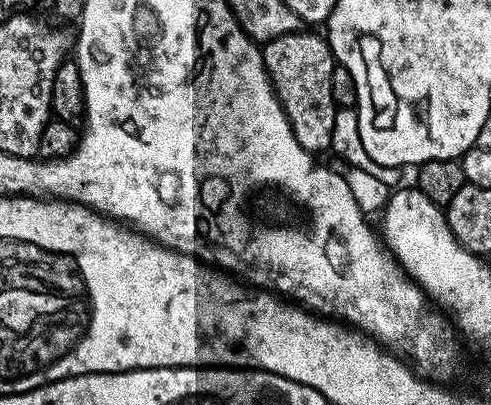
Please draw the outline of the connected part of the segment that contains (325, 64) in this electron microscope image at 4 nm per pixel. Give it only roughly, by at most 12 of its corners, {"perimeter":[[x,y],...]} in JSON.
{"perimeter":[[322,33],[262,43],[297,136],[331,150],[335,54]]}

